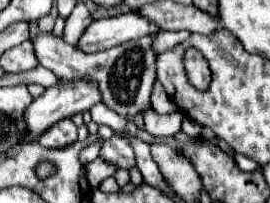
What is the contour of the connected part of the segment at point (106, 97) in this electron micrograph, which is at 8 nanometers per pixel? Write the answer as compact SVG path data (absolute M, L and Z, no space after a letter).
M39 32L33 38L33 50L35 56L39 60L41 66L49 68L51 72L55 72L59 78L93 78L99 82L101 94L103 94L103 102L115 110L117 114L121 114L123 118L131 120L137 112L145 112L151 102L151 88L153 82L157 78L155 70L155 52L153 52L153 40L157 34L149 34L143 36L141 40L131 40L119 46L113 46L109 50L97 52L97 54L85 54L85 52L77 52L77 48L69 46L63 38L55 36L53 32Z

